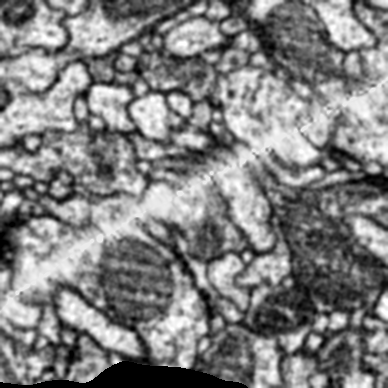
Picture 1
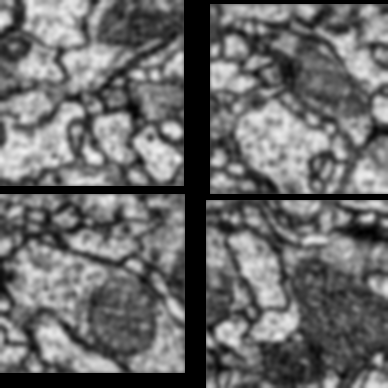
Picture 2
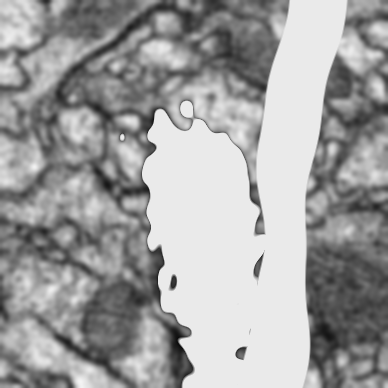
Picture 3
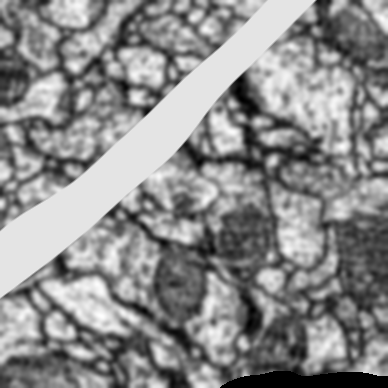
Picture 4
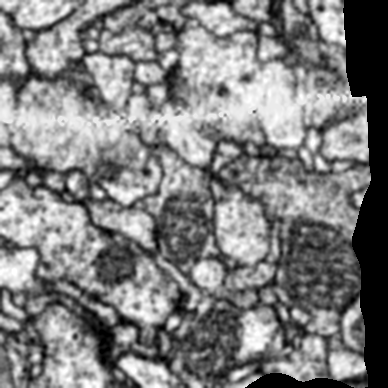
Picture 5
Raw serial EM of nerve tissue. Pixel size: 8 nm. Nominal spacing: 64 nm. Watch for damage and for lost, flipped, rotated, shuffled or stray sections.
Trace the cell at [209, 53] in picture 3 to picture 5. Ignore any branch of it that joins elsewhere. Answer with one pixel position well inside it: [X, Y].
[257, 7]

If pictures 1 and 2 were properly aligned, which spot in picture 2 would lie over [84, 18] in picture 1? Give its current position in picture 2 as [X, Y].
[76, 52]

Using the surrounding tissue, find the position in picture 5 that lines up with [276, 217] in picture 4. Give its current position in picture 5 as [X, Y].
[218, 207]

